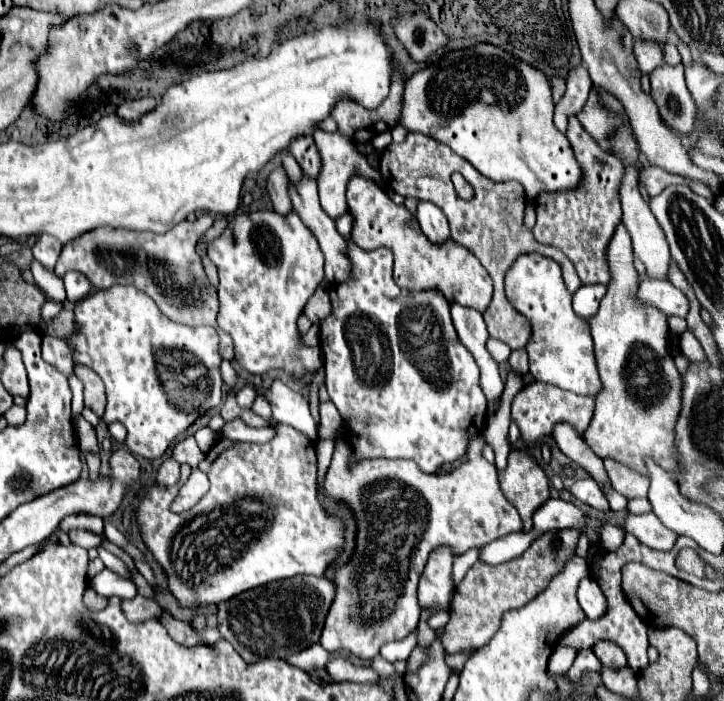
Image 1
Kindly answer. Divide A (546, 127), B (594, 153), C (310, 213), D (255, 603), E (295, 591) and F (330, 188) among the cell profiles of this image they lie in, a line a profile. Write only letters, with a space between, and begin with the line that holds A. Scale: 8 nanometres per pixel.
A
B
C
D E
F

